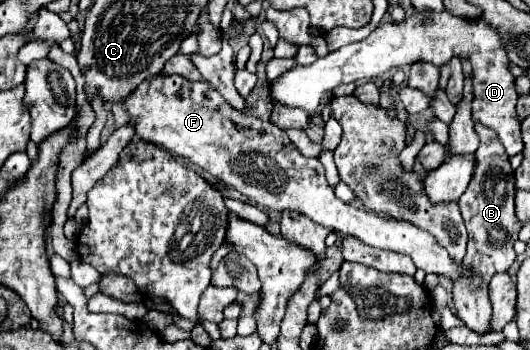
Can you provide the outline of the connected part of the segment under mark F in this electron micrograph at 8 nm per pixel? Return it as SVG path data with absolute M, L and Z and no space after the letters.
M155 75L145 85L137 87L123 105L131 113L131 121L137 123L135 129L143 141L155 143L161 149L171 151L173 157L199 165L225 185L243 193L249 203L265 207L265 211L303 213L311 221L341 235L353 235L371 247L405 253L427 273L447 275L453 281L465 273L465 269L455 265L449 259L449 253L427 231L405 221L357 209L337 199L325 181L325 169L317 157L303 157L283 129L233 109L205 81L191 83L177 75Z

